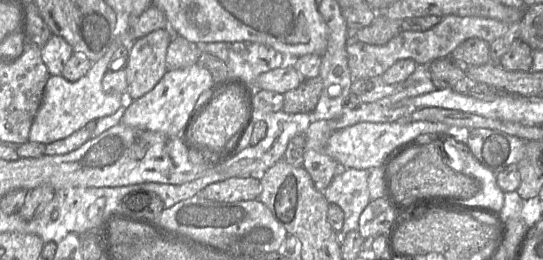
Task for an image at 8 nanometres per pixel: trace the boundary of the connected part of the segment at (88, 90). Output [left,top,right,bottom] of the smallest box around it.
[29,40,123,144]

